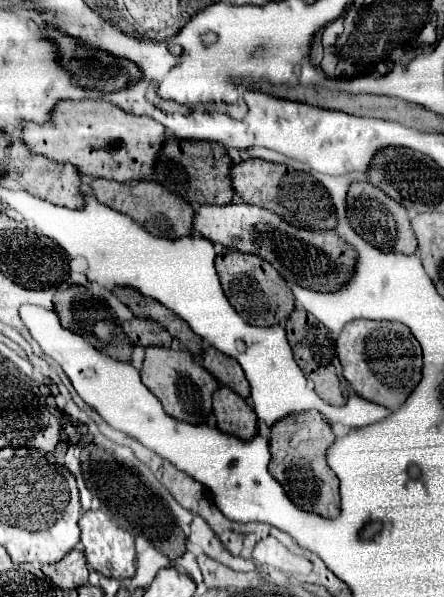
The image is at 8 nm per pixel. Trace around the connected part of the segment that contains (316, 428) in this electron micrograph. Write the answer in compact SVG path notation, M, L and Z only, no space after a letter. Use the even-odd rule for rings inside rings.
M303 411L303 413L291 413L283 419L279 419L275 425L271 425L271 439L269 439L269 451L271 451L271 463L269 473L287 489L289 497L303 509L327 515L329 507L339 507L339 481L337 475L329 469L325 461L325 449L331 445L333 433L323 419L319 411ZM303 429L309 431L309 437L301 441L297 447L293 447L293 437L301 433Z

